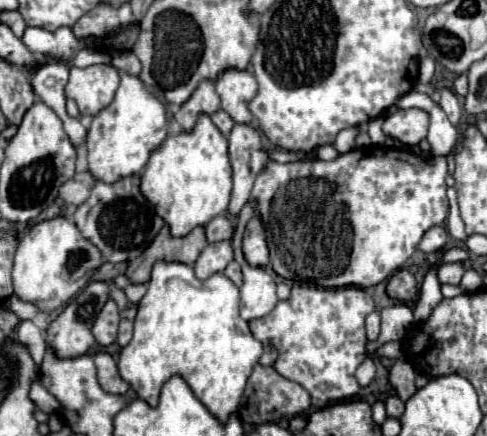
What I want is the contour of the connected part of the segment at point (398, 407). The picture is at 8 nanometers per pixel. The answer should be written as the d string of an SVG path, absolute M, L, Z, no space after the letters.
M391 395L387 401L385 401L385 407L387 407L387 415L389 417L401 417L403 411L405 411L405 403L397 397L397 395Z

